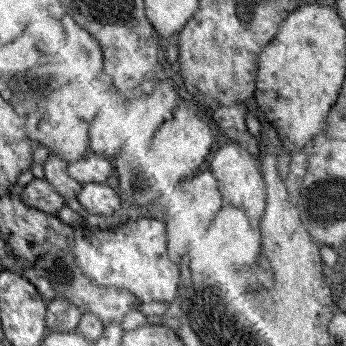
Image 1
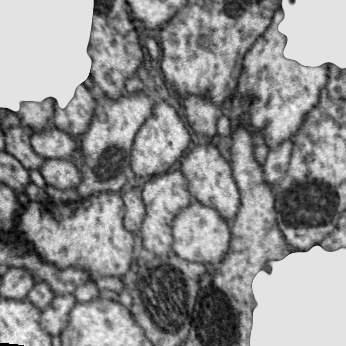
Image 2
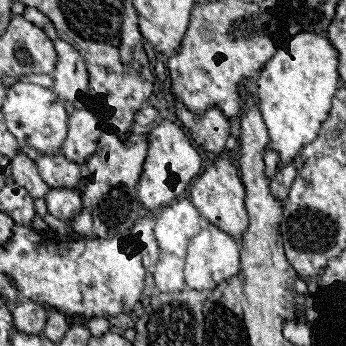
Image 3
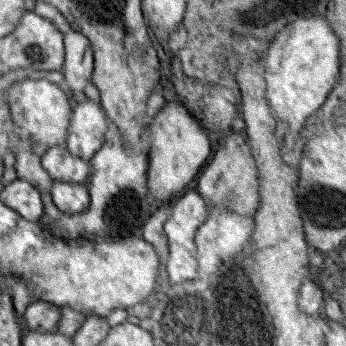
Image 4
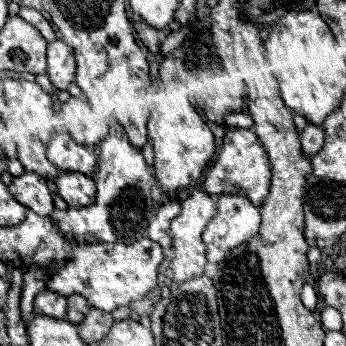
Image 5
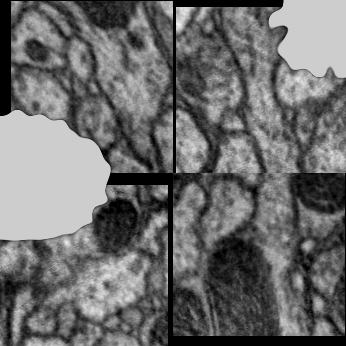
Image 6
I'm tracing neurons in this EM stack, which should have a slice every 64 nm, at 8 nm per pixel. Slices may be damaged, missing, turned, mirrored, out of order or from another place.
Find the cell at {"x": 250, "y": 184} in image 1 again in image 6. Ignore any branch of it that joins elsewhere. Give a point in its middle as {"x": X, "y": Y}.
{"x": 238, "y": 169}

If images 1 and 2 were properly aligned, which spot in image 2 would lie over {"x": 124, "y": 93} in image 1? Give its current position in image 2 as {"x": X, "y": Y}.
{"x": 103, "y": 86}

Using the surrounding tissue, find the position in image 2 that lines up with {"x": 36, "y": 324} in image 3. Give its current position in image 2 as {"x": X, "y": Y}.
{"x": 24, "y": 287}

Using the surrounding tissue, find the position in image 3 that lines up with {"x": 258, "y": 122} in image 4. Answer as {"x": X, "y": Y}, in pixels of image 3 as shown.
{"x": 253, "y": 138}

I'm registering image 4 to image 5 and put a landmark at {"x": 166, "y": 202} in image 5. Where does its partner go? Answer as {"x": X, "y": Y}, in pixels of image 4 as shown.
{"x": 161, "y": 206}

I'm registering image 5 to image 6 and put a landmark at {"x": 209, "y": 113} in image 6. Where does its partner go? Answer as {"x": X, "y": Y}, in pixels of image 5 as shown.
{"x": 210, "y": 101}

